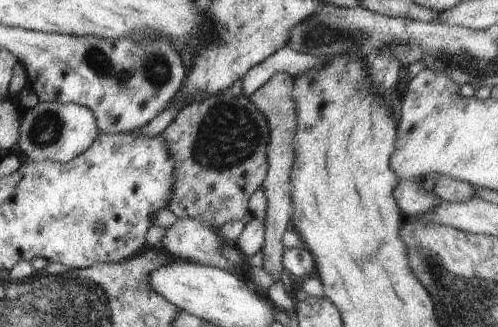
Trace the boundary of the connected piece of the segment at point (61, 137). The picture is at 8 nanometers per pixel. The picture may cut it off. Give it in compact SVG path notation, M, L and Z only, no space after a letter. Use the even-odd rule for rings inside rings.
M38 101L29 109L22 110L18 148L30 161L59 162L72 160L94 144L98 138L99 128L94 113L78 103L56 101Z

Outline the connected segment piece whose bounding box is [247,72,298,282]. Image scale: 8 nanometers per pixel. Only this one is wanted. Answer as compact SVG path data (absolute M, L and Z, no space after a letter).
M278 72L270 80L264 82L254 94L247 96L267 118L270 125L270 142L268 142L267 158L268 172L262 186L263 193L267 198L267 216L265 218L265 241L263 244L263 268L274 282L282 278L282 256L285 246L282 236L286 230L291 229L290 222L290 194L288 194L288 182L290 182L290 170L294 164L294 140L296 140L296 102L294 102L293 77L290 74Z

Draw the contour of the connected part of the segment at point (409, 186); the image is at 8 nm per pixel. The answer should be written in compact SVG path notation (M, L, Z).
M413 179L398 180L394 188L394 200L400 205L400 210L407 219L413 218L416 214L418 216L426 214L445 201L440 196L436 196L434 192L424 190L421 180Z

